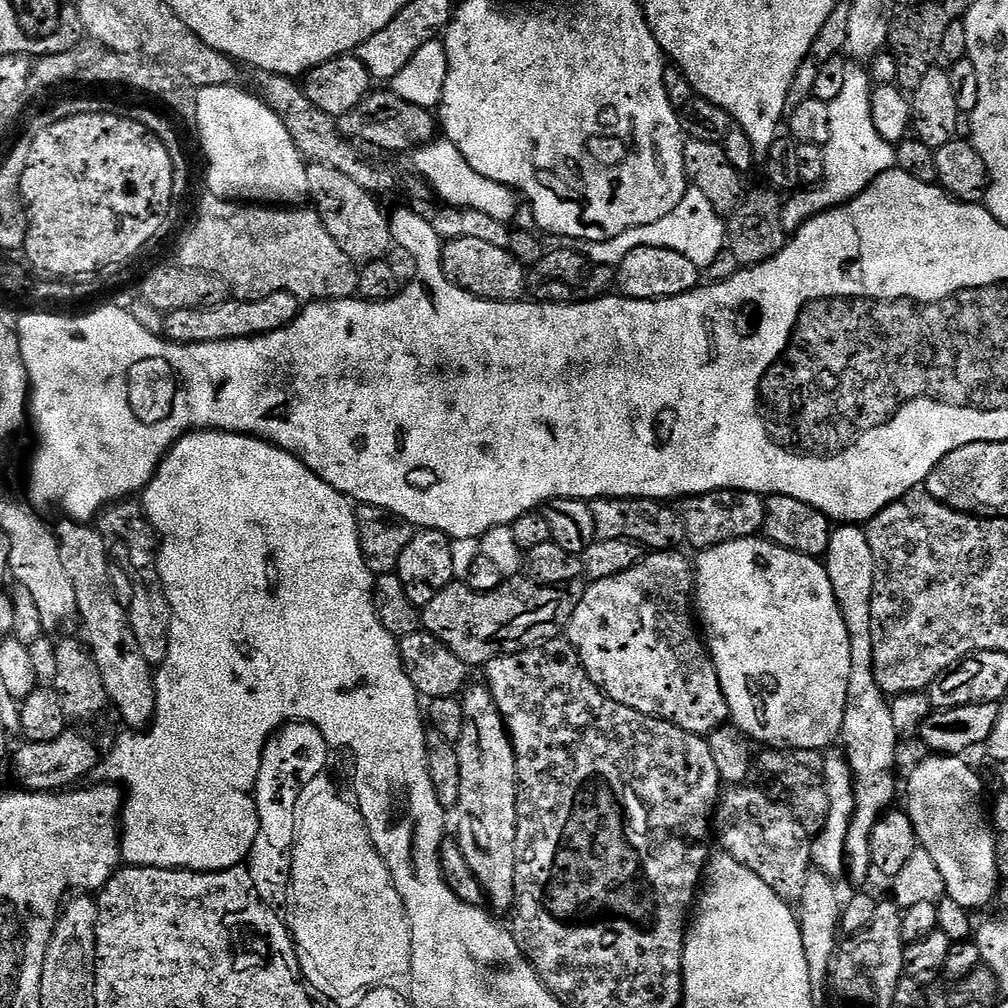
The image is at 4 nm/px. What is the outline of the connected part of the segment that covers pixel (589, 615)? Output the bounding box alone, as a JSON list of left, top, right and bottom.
[570,550,730,734]

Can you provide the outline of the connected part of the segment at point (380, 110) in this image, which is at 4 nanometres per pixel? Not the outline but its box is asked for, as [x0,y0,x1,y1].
[346,90,438,152]

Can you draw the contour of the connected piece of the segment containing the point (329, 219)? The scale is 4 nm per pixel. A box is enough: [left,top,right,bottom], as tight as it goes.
[306,161,394,264]

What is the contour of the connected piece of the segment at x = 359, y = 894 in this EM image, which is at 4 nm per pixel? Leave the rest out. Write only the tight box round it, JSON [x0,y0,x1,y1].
[286,779,411,1001]

